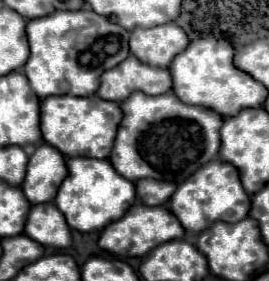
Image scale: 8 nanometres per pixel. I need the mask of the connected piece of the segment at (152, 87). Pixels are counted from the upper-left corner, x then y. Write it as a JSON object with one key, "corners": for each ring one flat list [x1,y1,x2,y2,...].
{"corners":[[129,55,129,59,113,67,113,71,105,71,105,75,101,75,101,87,97,95,101,99,121,103,133,91,145,91,147,95,163,95,171,89,173,81,169,69,141,63,135,55]]}

